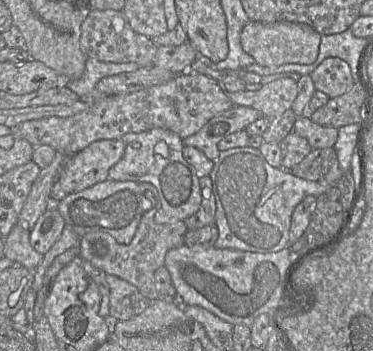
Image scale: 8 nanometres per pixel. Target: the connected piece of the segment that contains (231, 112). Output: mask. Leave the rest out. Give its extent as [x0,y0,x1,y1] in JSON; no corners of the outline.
[183,105,262,161]

